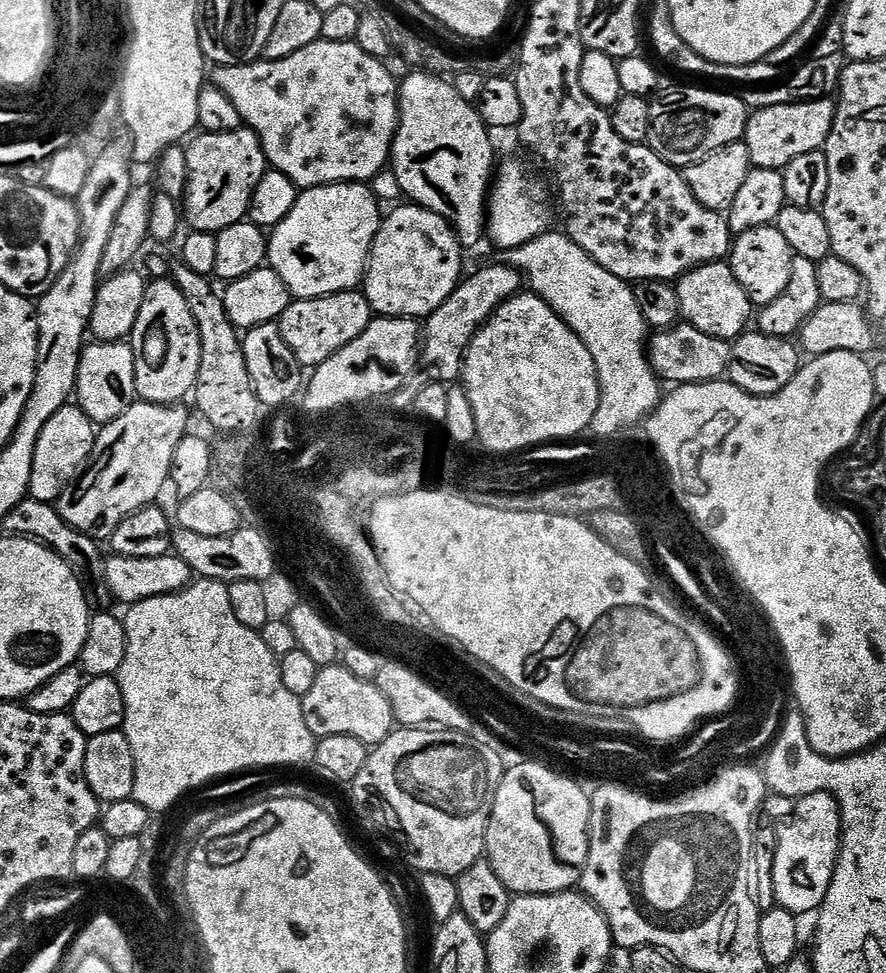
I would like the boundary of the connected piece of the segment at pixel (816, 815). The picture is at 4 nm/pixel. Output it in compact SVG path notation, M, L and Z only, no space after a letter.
M828 792L801 796L795 804L796 809L792 812L792 821L780 832L780 841L776 844L776 857L772 860L770 875L774 882L774 894L779 907L797 914L815 913L824 903L826 894L830 890L830 882L834 878L836 869L836 859L840 857L840 807Z

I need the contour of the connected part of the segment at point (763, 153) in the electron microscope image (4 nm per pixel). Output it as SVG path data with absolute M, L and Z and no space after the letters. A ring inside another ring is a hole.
M807 100L804 104L775 104L755 109L748 117L742 143L750 150L753 165L758 168L784 169L801 154L821 151L834 126L836 100Z

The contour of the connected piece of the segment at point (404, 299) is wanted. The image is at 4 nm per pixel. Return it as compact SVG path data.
M405 203L405 208L396 208L385 215L380 222L380 229L372 243L372 252L368 256L368 270L364 273L362 291L373 313L380 316L402 316L405 318L426 318L460 283L460 251L462 245L452 227L438 214L419 204Z

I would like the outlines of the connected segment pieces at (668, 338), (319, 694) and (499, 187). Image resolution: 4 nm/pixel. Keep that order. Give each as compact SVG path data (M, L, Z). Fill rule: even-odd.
M687 322L677 323L675 328L657 331L647 341L646 351L656 375L661 381L668 383L669 380L672 386L725 379L732 361L732 345L729 341L710 338L710 334L702 334L702 330Z
M340 662L321 667L310 694L303 696L302 703L306 726L310 726L312 735L317 738L330 734L350 734L350 738L358 738L358 742L375 746L394 731L392 707L386 694L382 694L373 681L350 674L350 670Z
M508 160L495 169L494 179L490 185L488 207L486 209L486 236L493 240L501 250L517 248L553 227L552 208L548 204L540 204L536 197L536 184L530 173L524 169L520 160Z

